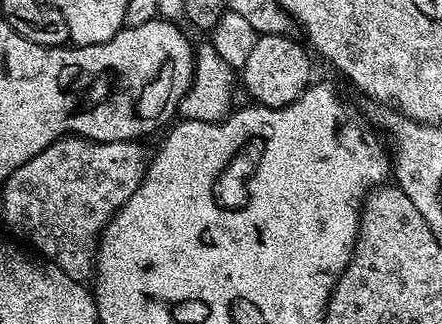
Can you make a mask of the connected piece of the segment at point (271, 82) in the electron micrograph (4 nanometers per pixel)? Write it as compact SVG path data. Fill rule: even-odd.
M263 34L258 37L255 48L251 48L251 56L247 56L247 64L239 71L240 85L241 82L245 85L246 92L253 97L250 99L256 105L270 106L273 110L286 106L294 102L311 84L310 51L302 46L289 34Z

